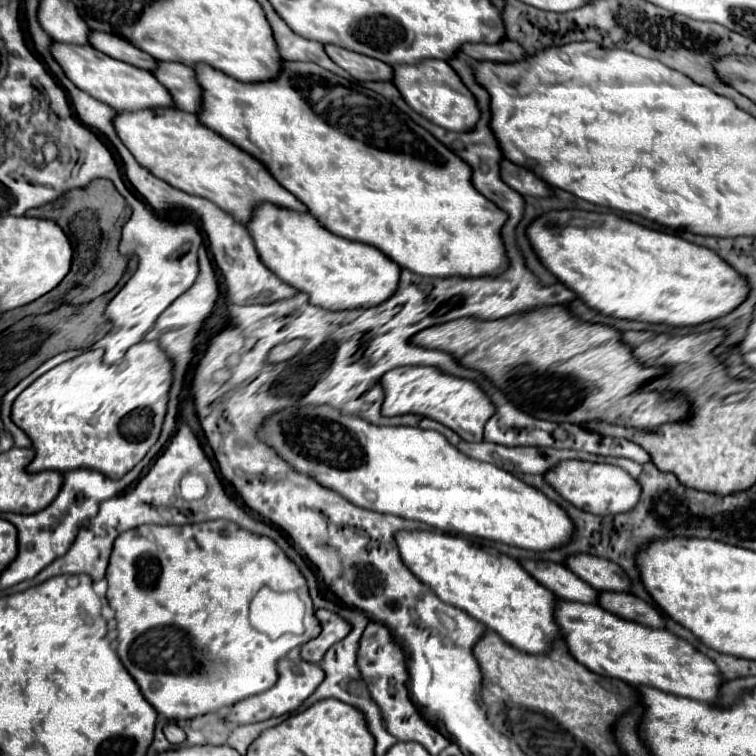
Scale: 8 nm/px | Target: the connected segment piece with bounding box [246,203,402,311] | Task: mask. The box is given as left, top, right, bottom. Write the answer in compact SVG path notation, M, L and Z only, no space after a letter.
M262 203L246 229L254 237L258 255L266 267L300 293L310 295L310 303L326 311L368 309L370 305L384 303L398 289L402 269L392 259L384 257L372 245L330 233L310 213Z

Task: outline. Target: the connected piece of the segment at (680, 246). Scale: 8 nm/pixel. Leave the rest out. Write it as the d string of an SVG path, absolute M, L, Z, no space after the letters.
M580 209L550 211L528 227L528 239L548 271L566 283L588 307L608 317L670 327L696 327L732 313L748 297L748 279L740 277L736 269L710 249L678 235L642 227L614 213L588 213Z

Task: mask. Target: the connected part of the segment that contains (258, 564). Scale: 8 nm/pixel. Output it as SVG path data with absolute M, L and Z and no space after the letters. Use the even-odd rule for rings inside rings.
M216 519L182 527L140 525L136 529L124 531L114 541L106 579L106 599L108 605L114 609L118 621L116 653L122 659L124 667L130 671L130 675L136 679L142 695L154 705L160 715L174 721L222 711L224 707L232 707L236 701L264 693L278 681L278 659L285 656L290 649L318 637L322 631L314 615L308 585L296 563L292 563L270 537L248 533L246 529L240 529L240 525L230 521ZM264 585L270 585L274 591L296 591L304 599L308 611L302 635L282 635L278 639L270 639L266 633L260 633L260 629L254 629L250 625L248 605L258 589ZM196 649L200 649L204 655L202 671Z

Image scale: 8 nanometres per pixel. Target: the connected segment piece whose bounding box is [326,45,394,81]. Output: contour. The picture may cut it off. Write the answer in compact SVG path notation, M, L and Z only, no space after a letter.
M326 45L326 53L336 65L340 65L344 71L348 71L354 79L392 81L392 77L394 77L394 69L390 65L384 65L382 61L376 61L372 57L352 53L352 51L336 47L336 45Z

